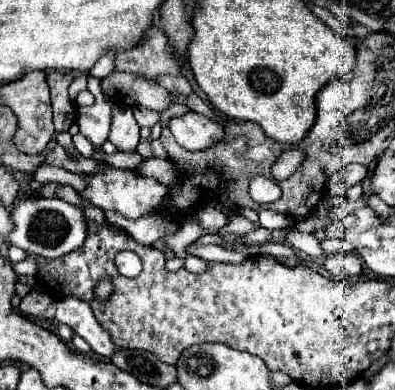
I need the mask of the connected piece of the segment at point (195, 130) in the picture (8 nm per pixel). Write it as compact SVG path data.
M188 111L170 119L170 133L188 151L202 151L224 137L224 127L206 115Z

